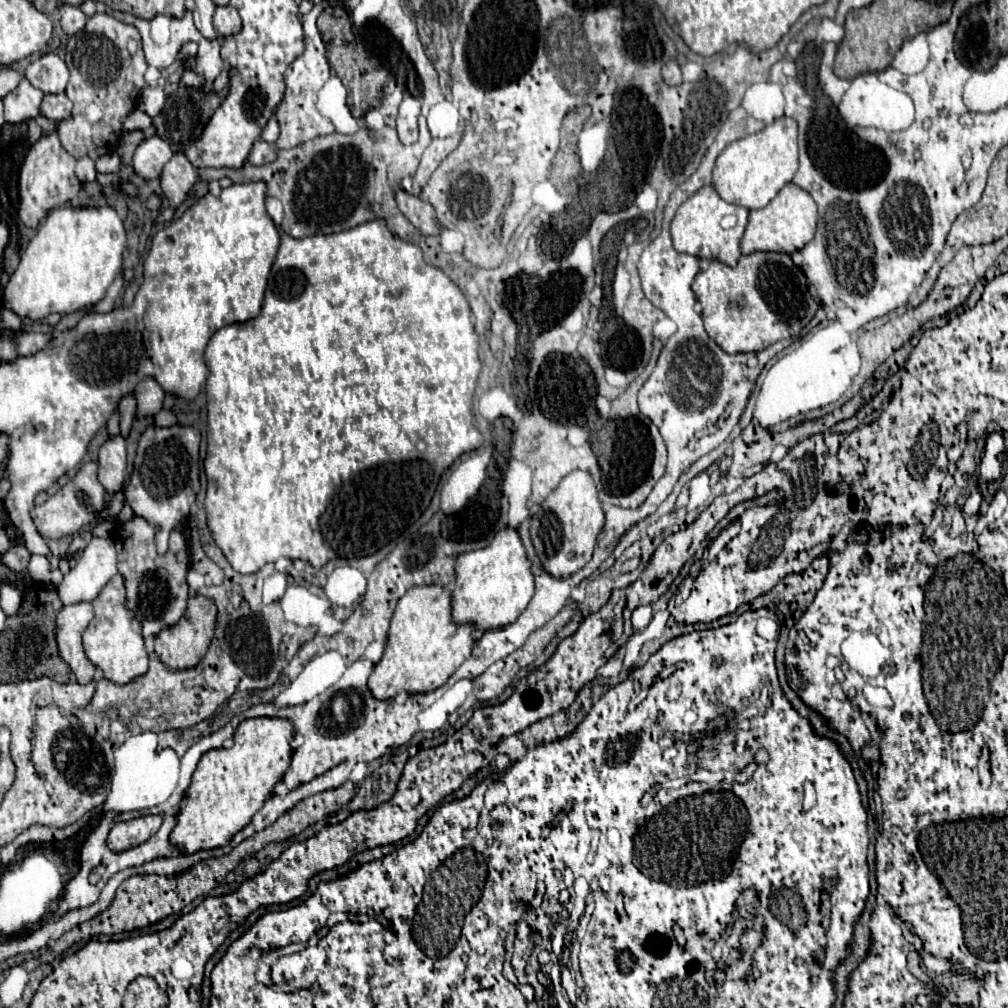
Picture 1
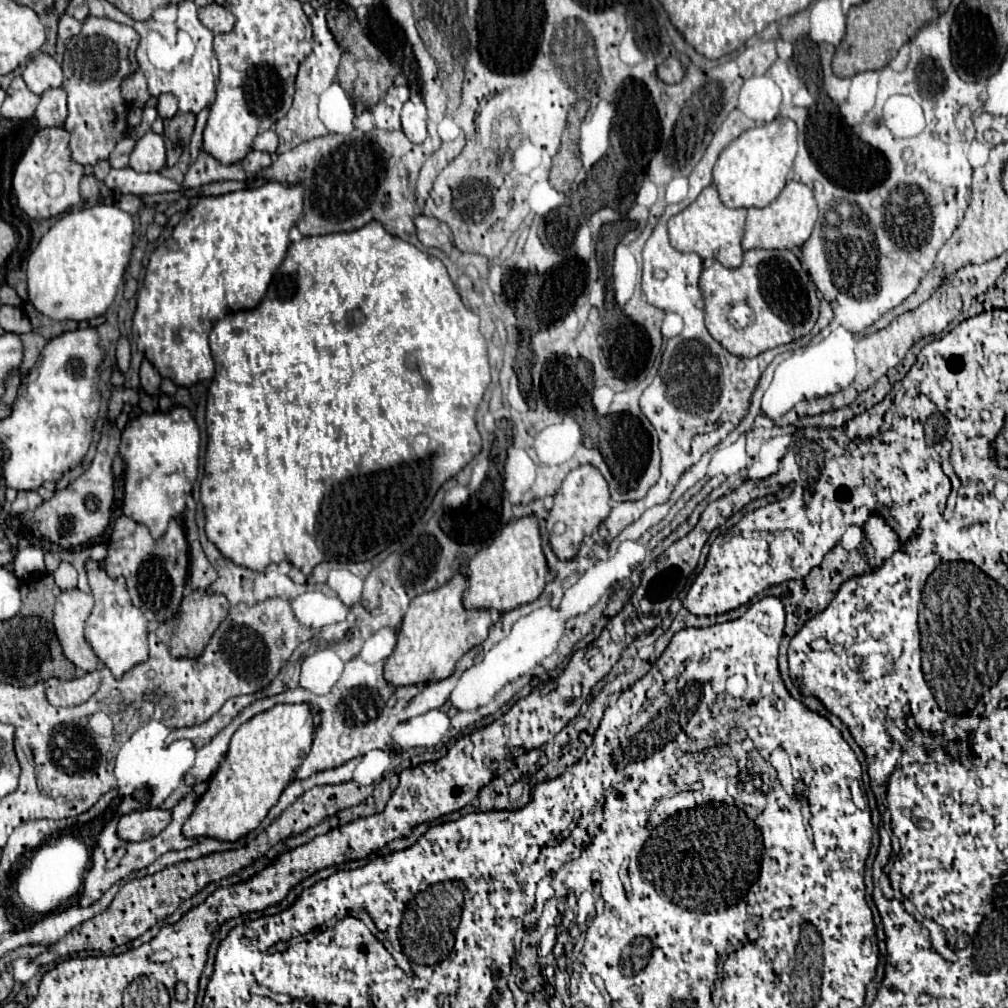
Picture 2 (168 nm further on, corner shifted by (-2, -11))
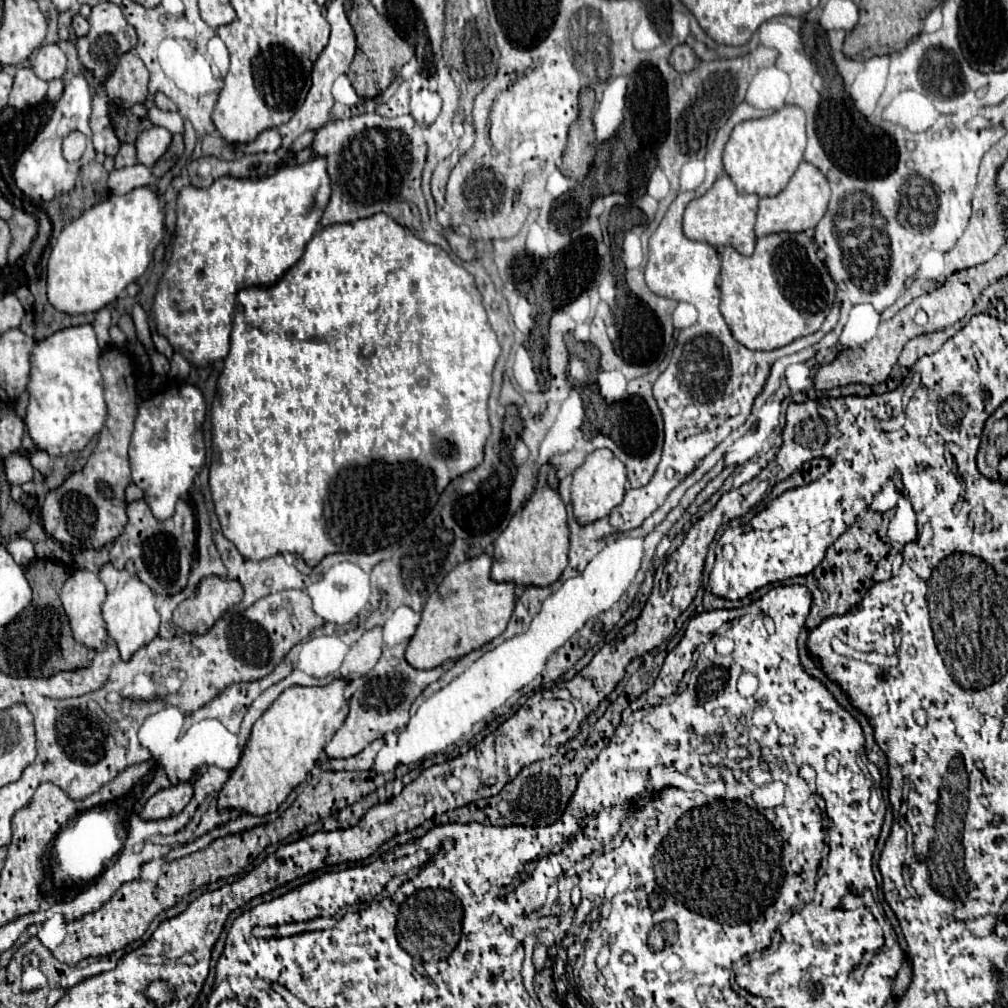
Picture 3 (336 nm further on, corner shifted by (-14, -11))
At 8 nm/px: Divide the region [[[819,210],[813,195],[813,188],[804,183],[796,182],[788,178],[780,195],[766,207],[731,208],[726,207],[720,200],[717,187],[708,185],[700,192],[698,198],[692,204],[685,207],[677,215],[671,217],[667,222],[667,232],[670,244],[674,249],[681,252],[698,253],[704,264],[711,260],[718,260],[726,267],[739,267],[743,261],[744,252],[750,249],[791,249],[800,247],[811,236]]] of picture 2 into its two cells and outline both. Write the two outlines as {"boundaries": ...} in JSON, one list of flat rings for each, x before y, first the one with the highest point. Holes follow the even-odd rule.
{"boundaries":[[[788,178,780,195,766,207,747,209,741,246,744,252,750,249,791,249,800,247,811,236,819,210,813,188]],[[708,185,692,204,667,222,670,244,681,252,698,253,704,264,718,260,726,267,739,267,744,251,741,246,747,209,726,207,720,200,717,187]]]}

